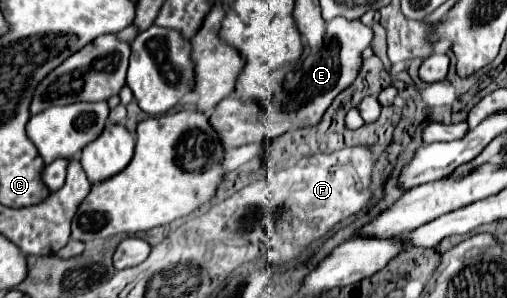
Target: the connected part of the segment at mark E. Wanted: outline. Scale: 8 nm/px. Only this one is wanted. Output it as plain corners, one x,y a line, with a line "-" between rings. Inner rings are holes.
336,17
326,23
326,37
318,53
302,57
296,67
288,71
282,83
282,91
270,101
268,107
260,107
260,103
252,99
236,99
236,95
230,95
216,105
214,113
210,115
210,123
220,133
222,143
226,147
264,143
266,139
276,139
302,125
312,127
320,123
332,101
356,81
362,67
362,51
370,47
372,39
372,27
364,25
362,21
348,21
344,17

